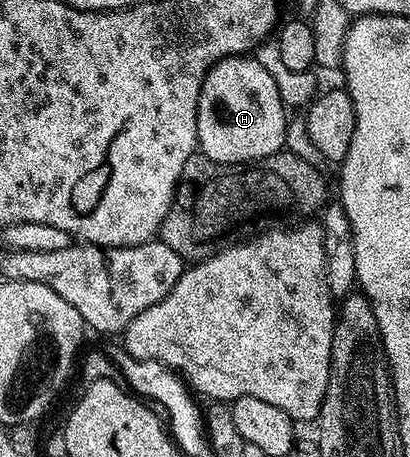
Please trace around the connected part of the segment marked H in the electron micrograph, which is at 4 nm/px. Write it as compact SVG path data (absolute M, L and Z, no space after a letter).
M253 55L229 56L216 62L208 70L200 86L196 114L198 148L201 155L221 164L250 164L253 160L283 151L287 123L288 109L280 98L280 90L276 90L272 74L268 74L268 70L264 70L264 66L260 66L260 62Z

